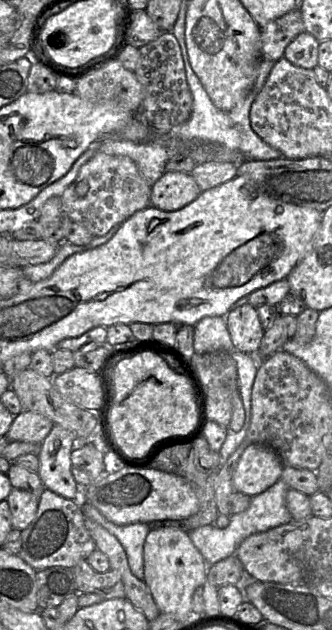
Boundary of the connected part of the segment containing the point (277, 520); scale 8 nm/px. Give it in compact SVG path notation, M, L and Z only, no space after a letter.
M280 479L261 494L252 496L250 505L245 511L232 514L230 516L230 523L226 528L220 529L214 524L210 524L187 532L192 543L207 563L207 570L209 566L231 555L236 555L238 546L247 537L291 522L293 518L286 506L286 494L289 488L290 487Z

